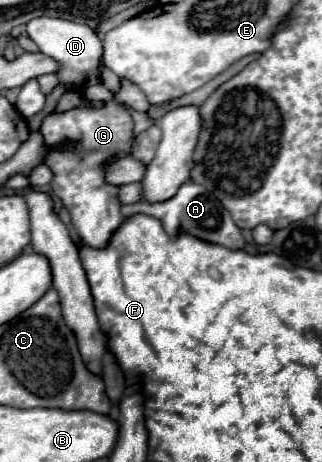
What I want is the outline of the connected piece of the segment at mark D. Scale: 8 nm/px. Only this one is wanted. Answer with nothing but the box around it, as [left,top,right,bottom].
[26,16,102,88]

